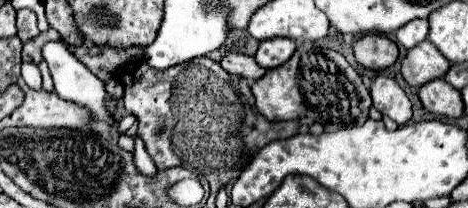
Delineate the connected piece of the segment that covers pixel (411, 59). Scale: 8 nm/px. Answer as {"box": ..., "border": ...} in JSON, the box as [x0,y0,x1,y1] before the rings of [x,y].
{"box":[402,40,450,88],"border":[[[424,40],[412,50],[408,50],[406,58],[402,60],[402,76],[408,82],[408,86],[420,88],[422,84],[442,78],[450,68],[450,62],[442,56],[442,52],[430,42]]]}

